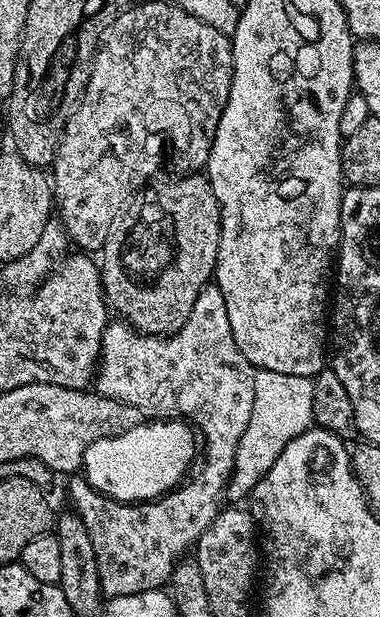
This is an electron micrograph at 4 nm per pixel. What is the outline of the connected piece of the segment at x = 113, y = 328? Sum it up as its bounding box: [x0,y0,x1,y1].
[70,294,255,597]

